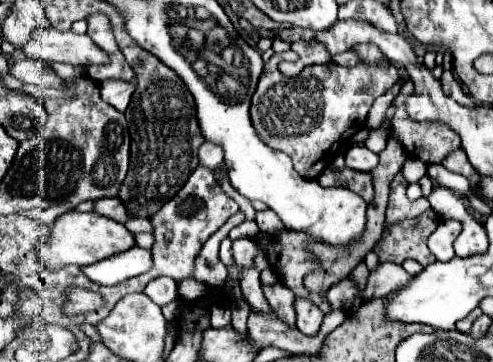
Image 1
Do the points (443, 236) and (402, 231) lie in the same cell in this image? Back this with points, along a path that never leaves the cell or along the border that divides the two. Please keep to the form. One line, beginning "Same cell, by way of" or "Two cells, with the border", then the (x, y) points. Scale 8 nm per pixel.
Two cells, with the border (436, 261), (427, 246), (427, 240), (437, 229), (441, 220)

